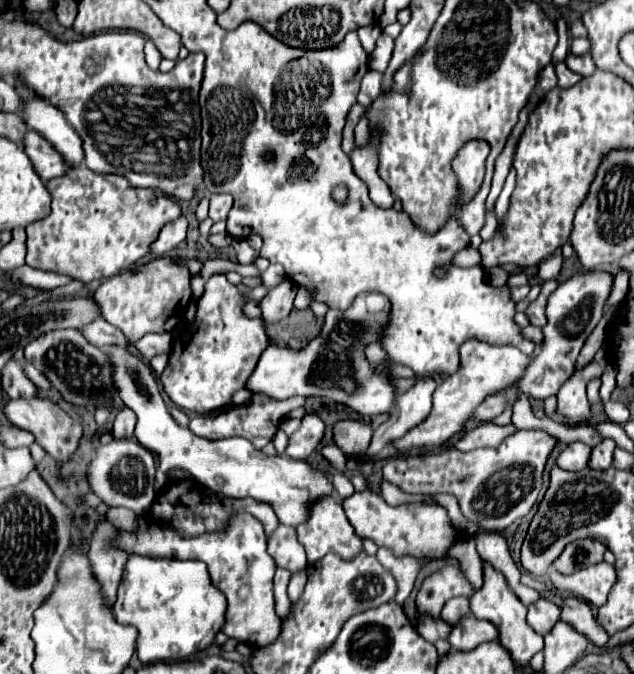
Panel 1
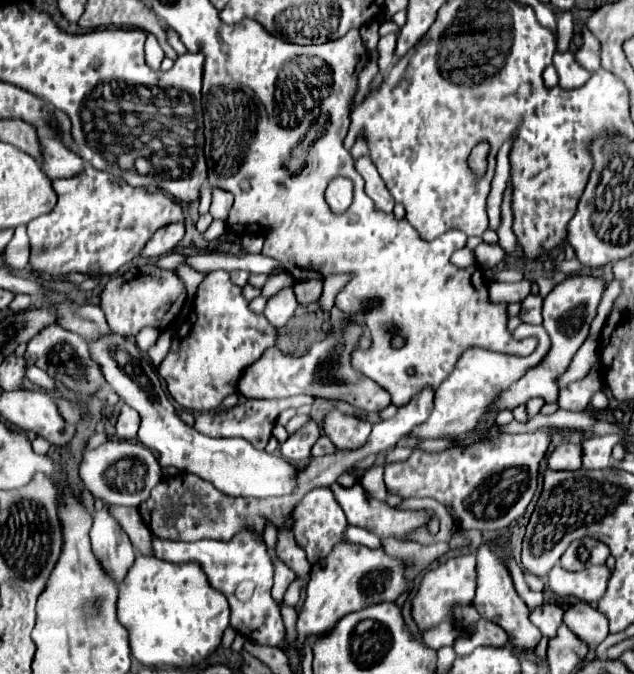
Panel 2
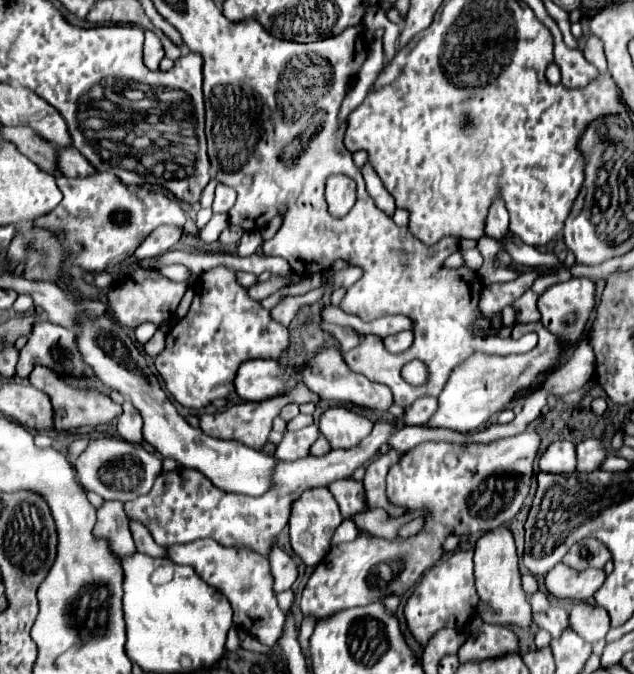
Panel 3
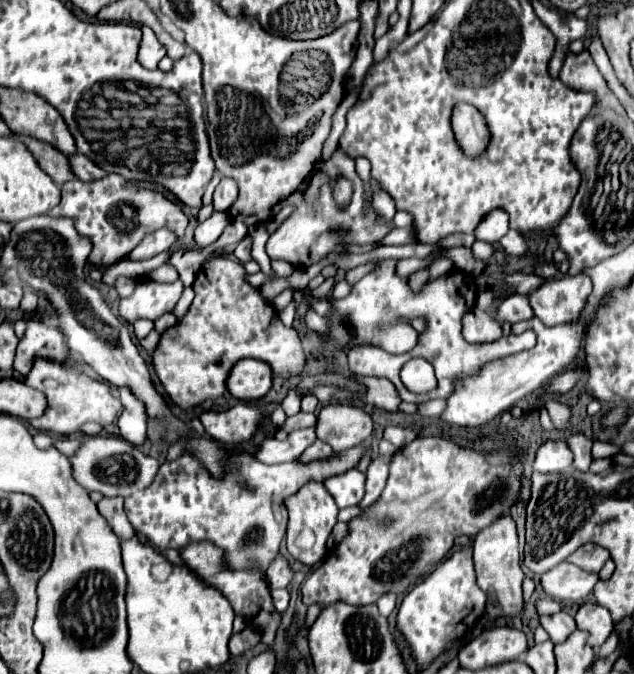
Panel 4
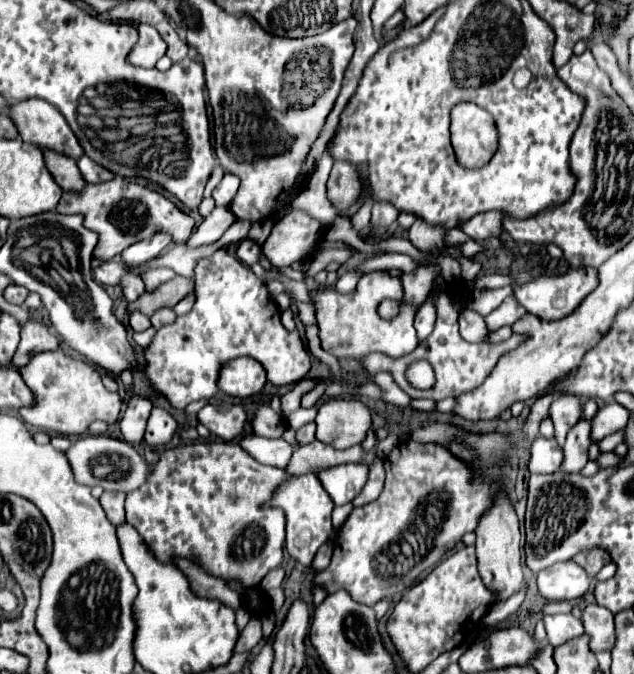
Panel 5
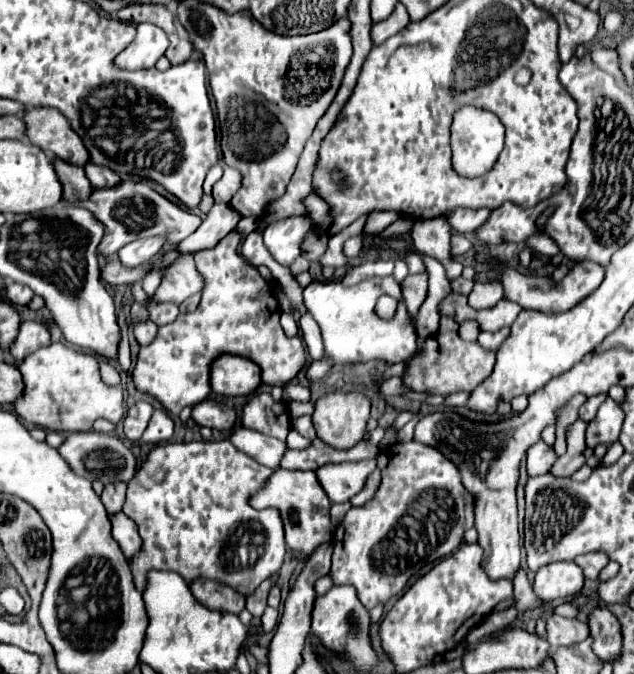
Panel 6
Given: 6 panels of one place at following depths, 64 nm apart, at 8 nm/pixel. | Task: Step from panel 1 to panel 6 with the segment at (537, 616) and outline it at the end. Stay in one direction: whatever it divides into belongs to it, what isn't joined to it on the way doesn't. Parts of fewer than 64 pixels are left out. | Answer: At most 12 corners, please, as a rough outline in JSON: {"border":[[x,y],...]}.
{"border":[[556,616],[546,620],[554,650],[590,636],[586,622]]}

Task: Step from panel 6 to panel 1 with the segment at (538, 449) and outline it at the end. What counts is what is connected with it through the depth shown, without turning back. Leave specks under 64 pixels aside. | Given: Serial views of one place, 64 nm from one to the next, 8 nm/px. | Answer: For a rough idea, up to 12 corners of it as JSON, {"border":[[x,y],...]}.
{"border":[[570,442],[556,458],[564,470],[584,470],[590,446]]}

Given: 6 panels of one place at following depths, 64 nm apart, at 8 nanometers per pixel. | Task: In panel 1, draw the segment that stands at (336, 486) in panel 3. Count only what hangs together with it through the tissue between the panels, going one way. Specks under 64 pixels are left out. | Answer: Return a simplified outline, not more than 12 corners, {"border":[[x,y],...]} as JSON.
{"border":[[368,490],[342,502],[360,538],[440,558],[458,530],[442,506],[388,506]]}

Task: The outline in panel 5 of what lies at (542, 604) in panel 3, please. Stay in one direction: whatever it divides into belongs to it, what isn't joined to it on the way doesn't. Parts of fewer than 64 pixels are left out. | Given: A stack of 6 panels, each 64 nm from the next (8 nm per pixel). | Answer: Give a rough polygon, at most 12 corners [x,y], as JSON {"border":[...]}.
{"border":[[552,602],[544,614],[570,614],[570,602]]}

